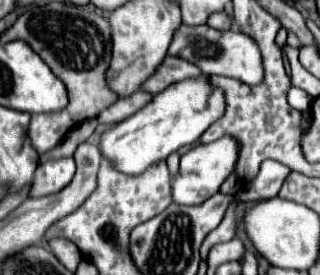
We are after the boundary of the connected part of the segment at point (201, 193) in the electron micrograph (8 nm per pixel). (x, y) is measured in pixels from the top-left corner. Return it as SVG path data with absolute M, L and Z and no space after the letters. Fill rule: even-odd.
M222 137L220 141L208 145L198 143L180 159L180 169L172 183L172 201L178 205L200 205L202 201L210 199L220 191L220 185L234 171L236 159L238 159L238 145L232 137Z

